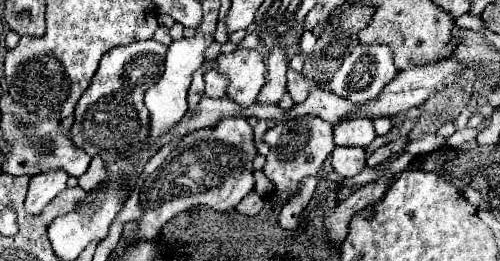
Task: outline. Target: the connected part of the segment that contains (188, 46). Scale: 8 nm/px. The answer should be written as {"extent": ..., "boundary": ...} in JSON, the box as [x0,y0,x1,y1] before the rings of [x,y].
{"extent":[142,36,214,148],"boundary":[[[194,36],[194,38],[188,38],[188,40],[186,40],[186,38],[182,38],[182,40],[172,42],[172,44],[168,46],[168,54],[166,54],[166,70],[164,70],[164,74],[162,74],[160,82],[158,82],[156,86],[152,86],[152,88],[148,88],[148,90],[146,90],[146,98],[144,98],[144,102],[148,104],[150,118],[152,118],[152,126],[150,126],[150,136],[148,136],[148,140],[146,140],[146,144],[144,144],[142,148],[152,146],[160,134],[164,134],[164,132],[174,124],[174,122],[178,122],[178,120],[186,114],[186,110],[188,110],[186,94],[188,94],[188,88],[190,88],[190,82],[192,82],[192,72],[194,72],[196,68],[200,68],[200,64],[204,62],[202,52],[204,52],[212,42],[214,42],[214,36]]]}

